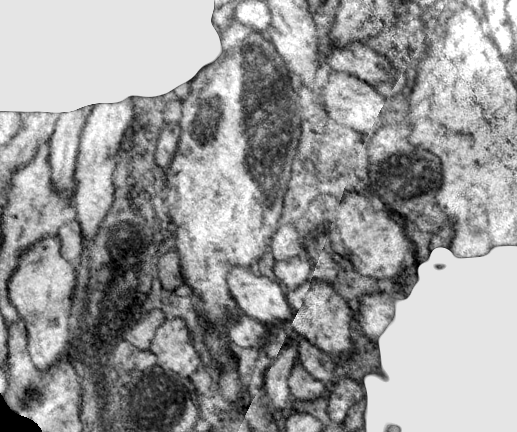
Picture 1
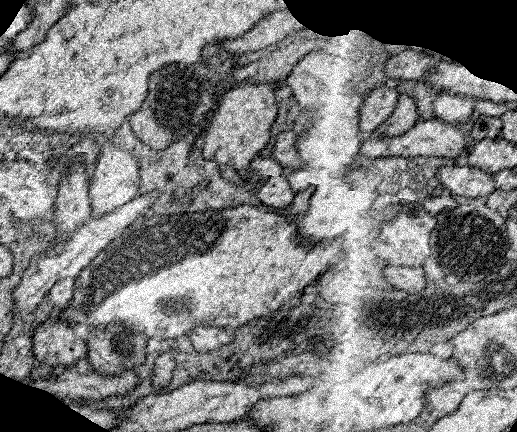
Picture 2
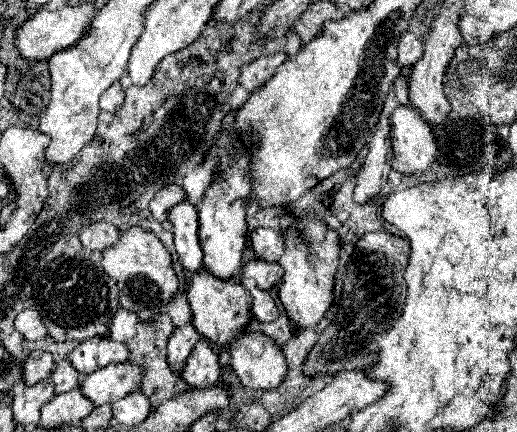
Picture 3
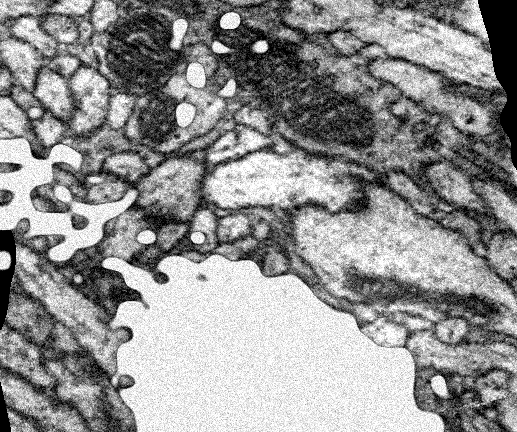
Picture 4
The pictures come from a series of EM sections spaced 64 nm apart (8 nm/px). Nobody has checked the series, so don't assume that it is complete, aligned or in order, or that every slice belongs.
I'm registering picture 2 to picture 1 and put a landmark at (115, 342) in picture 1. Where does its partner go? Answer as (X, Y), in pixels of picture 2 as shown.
(423, 300)

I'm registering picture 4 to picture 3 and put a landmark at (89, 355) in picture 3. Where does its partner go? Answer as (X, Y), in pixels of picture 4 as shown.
(86, 80)

